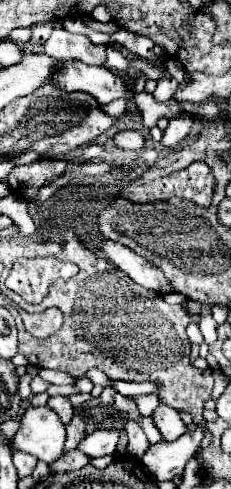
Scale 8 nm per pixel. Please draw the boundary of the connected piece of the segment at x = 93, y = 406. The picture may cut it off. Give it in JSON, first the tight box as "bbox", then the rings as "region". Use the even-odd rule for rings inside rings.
{"bbox":[65,386,139,450],"region":[[[105,386],[101,396],[91,398],[83,402],[79,408],[75,408],[73,420],[67,428],[67,442],[65,450],[71,450],[77,446],[85,434],[99,430],[99,428],[111,428],[111,430],[125,430],[127,420],[139,420],[139,408],[131,396],[119,394],[113,386]]]}

